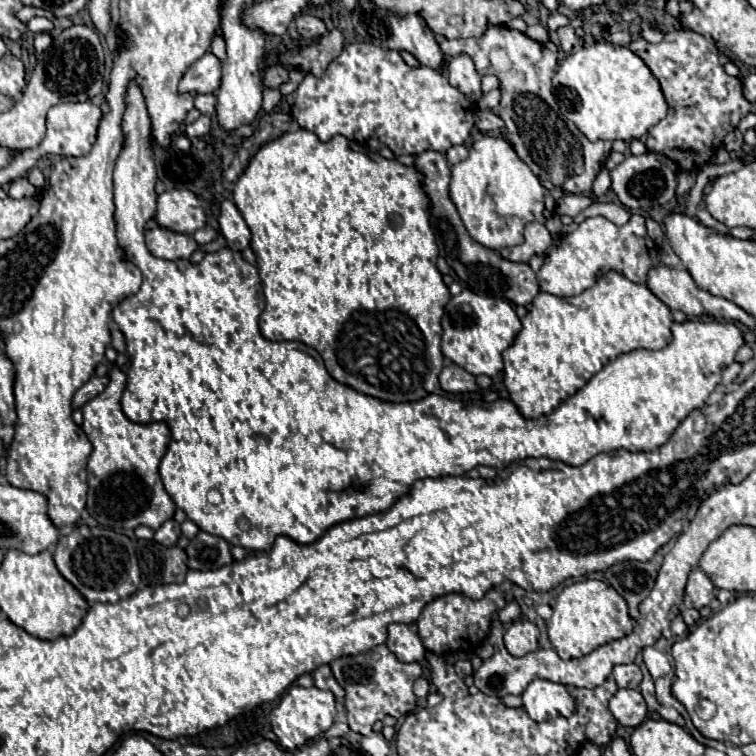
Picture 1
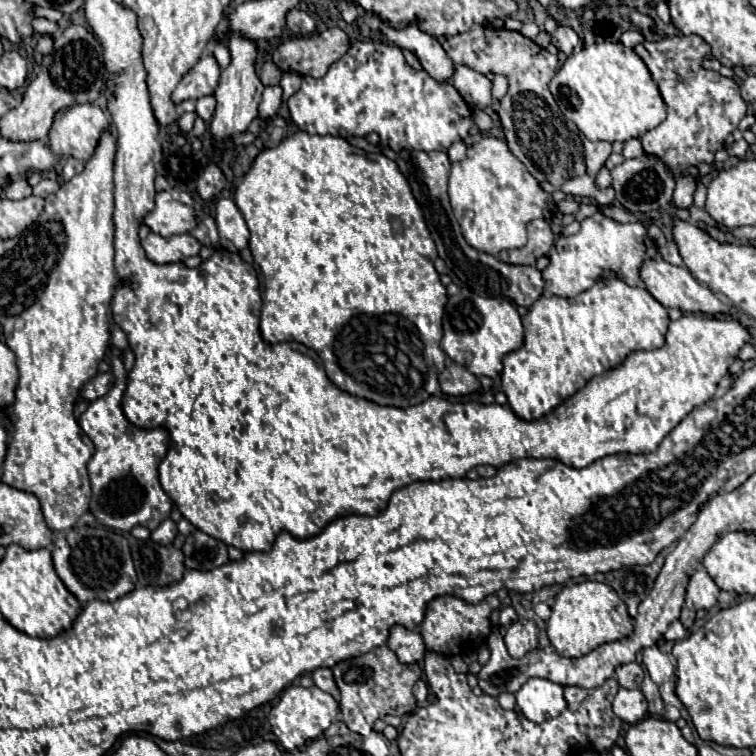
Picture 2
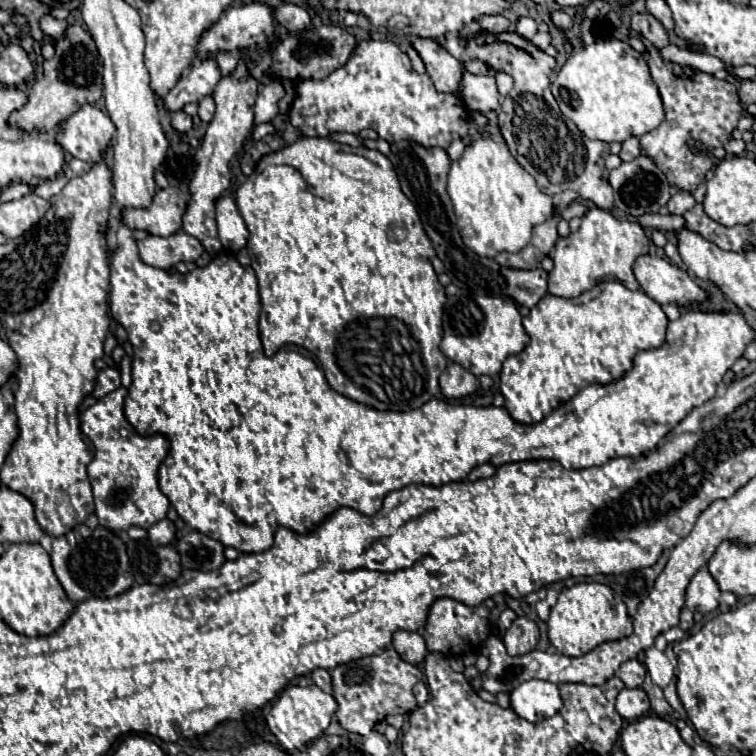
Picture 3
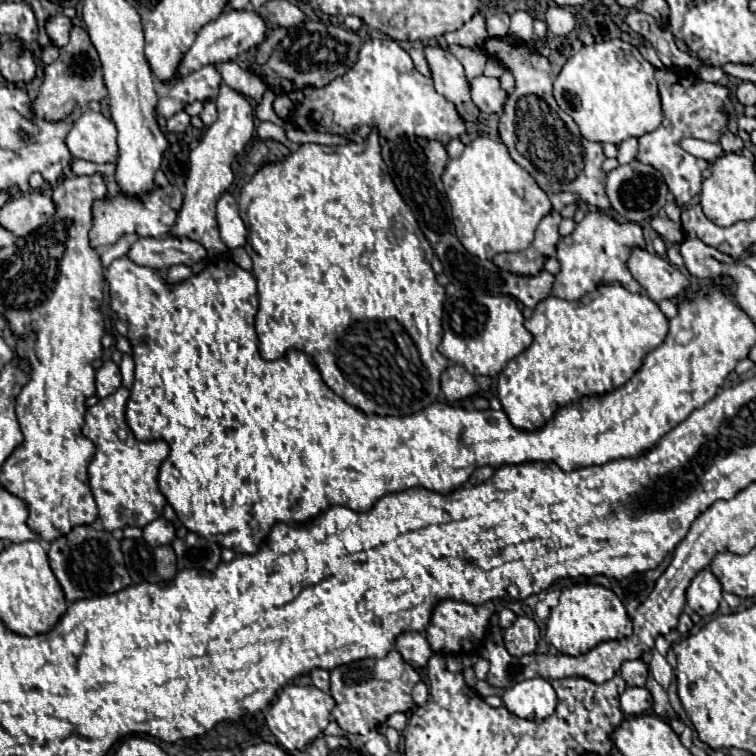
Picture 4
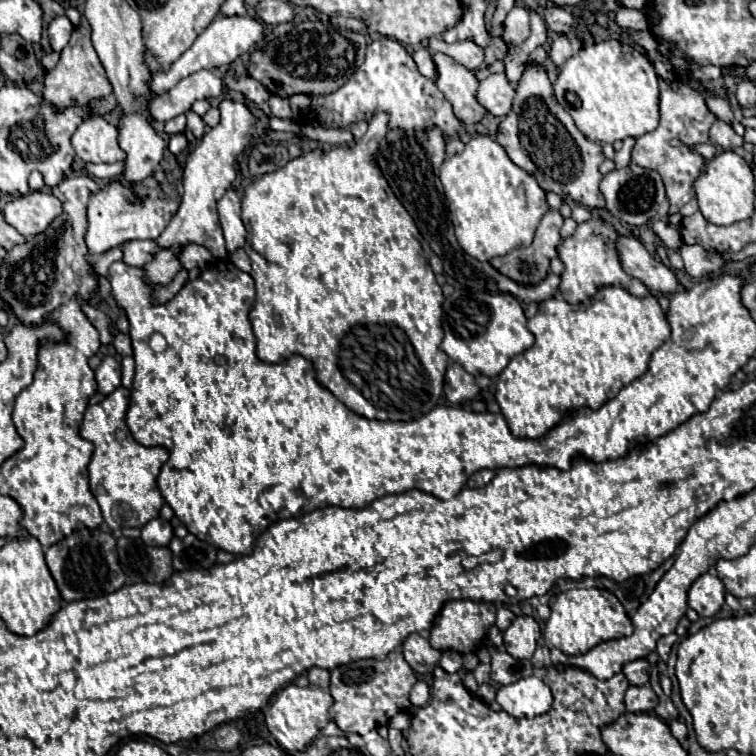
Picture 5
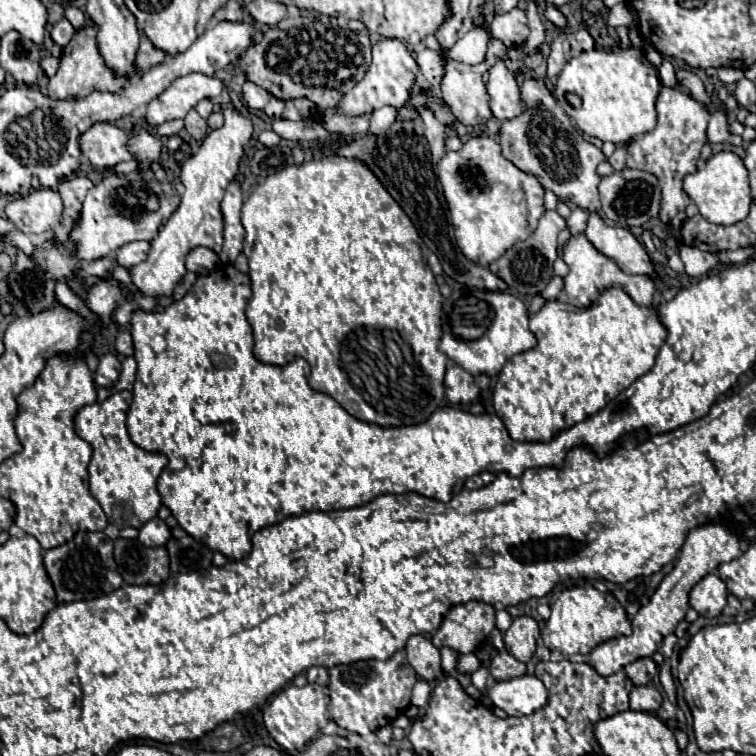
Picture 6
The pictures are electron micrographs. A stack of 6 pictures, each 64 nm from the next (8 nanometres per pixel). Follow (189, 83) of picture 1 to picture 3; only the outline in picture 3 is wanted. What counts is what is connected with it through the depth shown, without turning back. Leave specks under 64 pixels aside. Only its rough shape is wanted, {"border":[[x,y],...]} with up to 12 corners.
{"border":[[214,58],[198,60],[166,96],[176,112],[210,96],[222,78]]}

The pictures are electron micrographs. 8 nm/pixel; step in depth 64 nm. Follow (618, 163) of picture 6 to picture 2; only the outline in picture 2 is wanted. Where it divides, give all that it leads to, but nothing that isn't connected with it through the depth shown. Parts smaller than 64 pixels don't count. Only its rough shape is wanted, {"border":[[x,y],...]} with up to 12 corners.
{"border":[[638,138],[624,144],[624,158],[638,158],[644,154]]}

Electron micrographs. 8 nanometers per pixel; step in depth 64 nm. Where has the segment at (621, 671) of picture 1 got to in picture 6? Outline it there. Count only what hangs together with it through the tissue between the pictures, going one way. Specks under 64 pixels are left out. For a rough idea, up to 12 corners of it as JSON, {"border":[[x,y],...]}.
{"border":[[652,658],[624,666],[636,686],[652,682],[658,666]]}

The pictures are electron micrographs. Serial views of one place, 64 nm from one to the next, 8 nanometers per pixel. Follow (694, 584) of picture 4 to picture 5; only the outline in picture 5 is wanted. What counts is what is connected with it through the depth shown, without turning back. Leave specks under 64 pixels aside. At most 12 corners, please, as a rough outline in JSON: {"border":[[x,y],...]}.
{"border":[[712,572],[694,580],[688,606],[714,616],[724,604],[724,584]]}

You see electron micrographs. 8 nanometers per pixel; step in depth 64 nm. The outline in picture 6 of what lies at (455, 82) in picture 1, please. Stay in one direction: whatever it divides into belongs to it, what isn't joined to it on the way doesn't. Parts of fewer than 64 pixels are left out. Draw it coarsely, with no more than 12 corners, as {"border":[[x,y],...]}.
{"border":[[500,60],[486,82],[492,114],[508,120],[524,110],[516,78]]}

